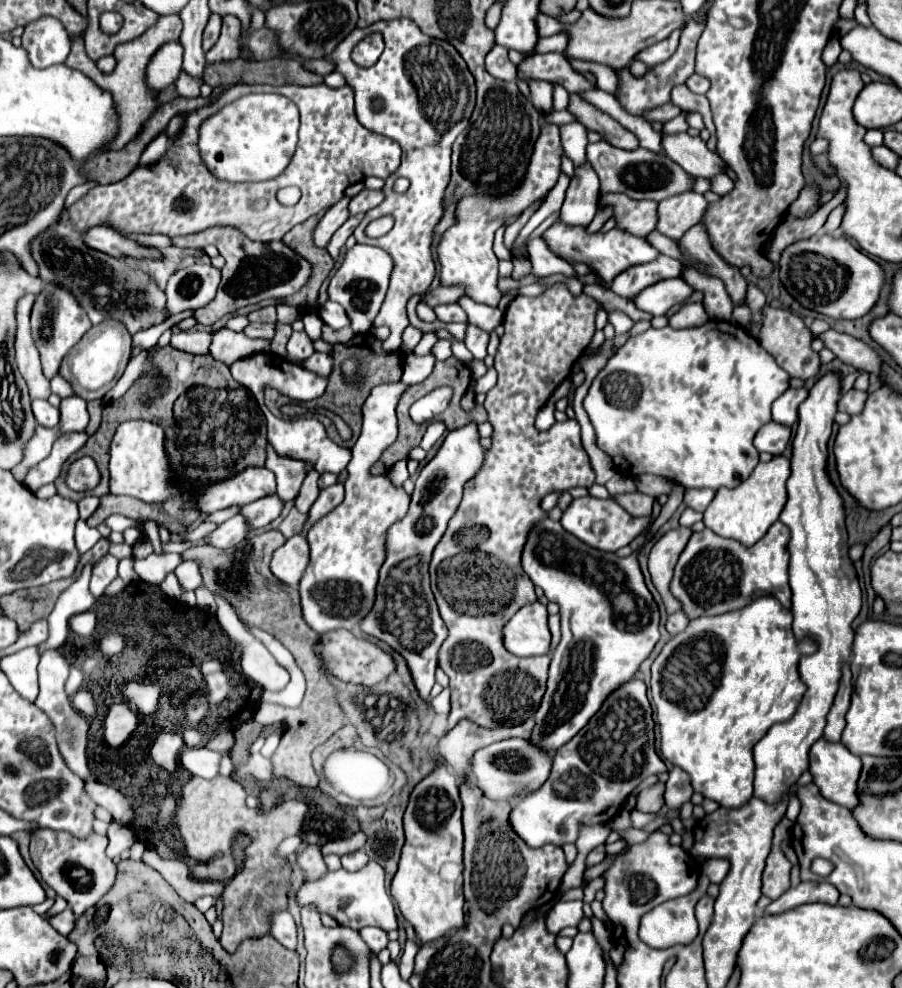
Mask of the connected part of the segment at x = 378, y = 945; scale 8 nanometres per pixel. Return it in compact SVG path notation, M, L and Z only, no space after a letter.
M367 926L367 928L361 928L359 934L361 934L363 942L369 946L369 950L371 950L373 954L379 954L379 952L381 952L383 948L387 948L387 944L389 944L389 938L387 938L387 932L385 932L385 930Z

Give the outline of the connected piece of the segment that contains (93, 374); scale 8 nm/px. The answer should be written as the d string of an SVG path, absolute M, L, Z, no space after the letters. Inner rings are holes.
M107 322L93 326L87 336L83 336L83 340L67 354L63 366L61 366L61 376L67 378L77 396L85 398L85 400L95 400L95 398L103 398L105 392L109 392L109 388L113 388L115 380L119 380L119 376L123 374L127 362L131 356L131 334L127 332L127 328L119 322Z

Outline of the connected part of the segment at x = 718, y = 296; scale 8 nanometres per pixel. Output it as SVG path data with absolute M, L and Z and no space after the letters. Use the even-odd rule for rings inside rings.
M683 266L681 276L695 288L695 290L703 290L705 292L705 310L709 314L709 318L719 318L719 320L731 320L731 312L735 308L723 280L715 278L715 276L705 276L699 274L693 268Z

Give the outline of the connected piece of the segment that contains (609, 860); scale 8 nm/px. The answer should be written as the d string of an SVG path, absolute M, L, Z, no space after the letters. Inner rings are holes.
M613 854L613 856L607 856L601 864L595 864L595 866L589 866L589 868L585 868L585 874L583 874L583 882L585 884L589 884L593 878L597 878L597 876L601 876L611 864L613 864L613 860L615 860L615 856L619 856L619 854Z

